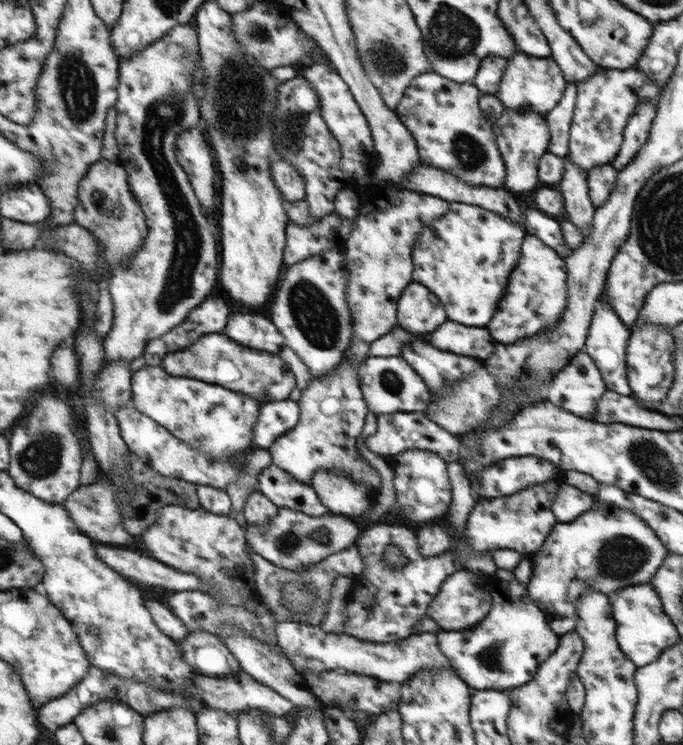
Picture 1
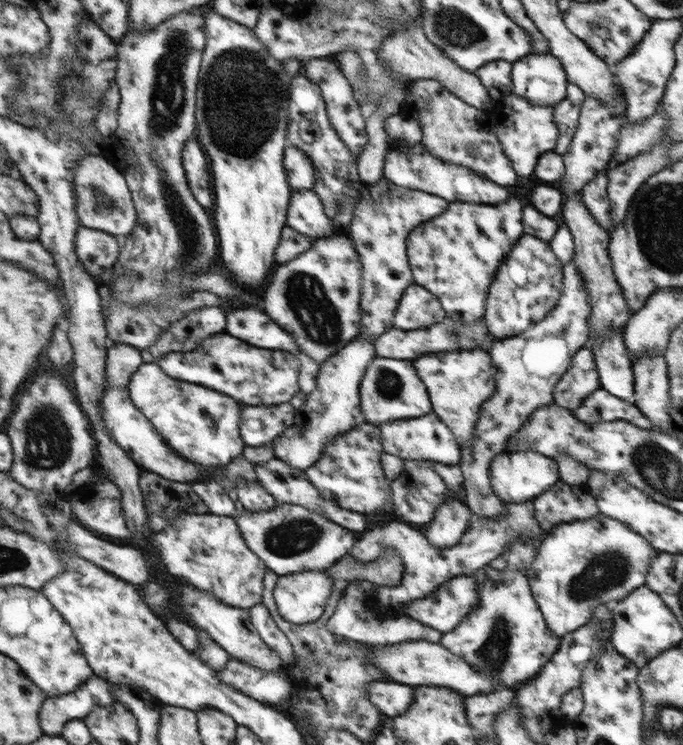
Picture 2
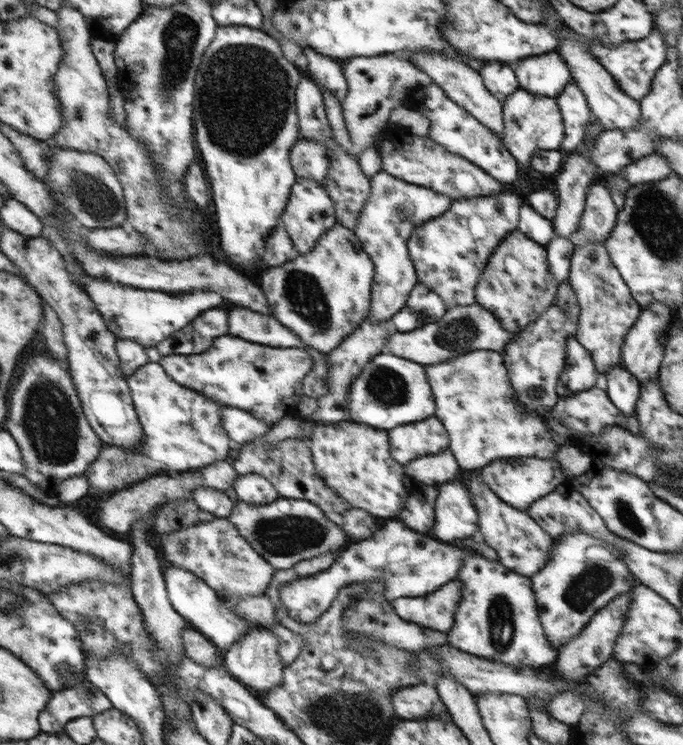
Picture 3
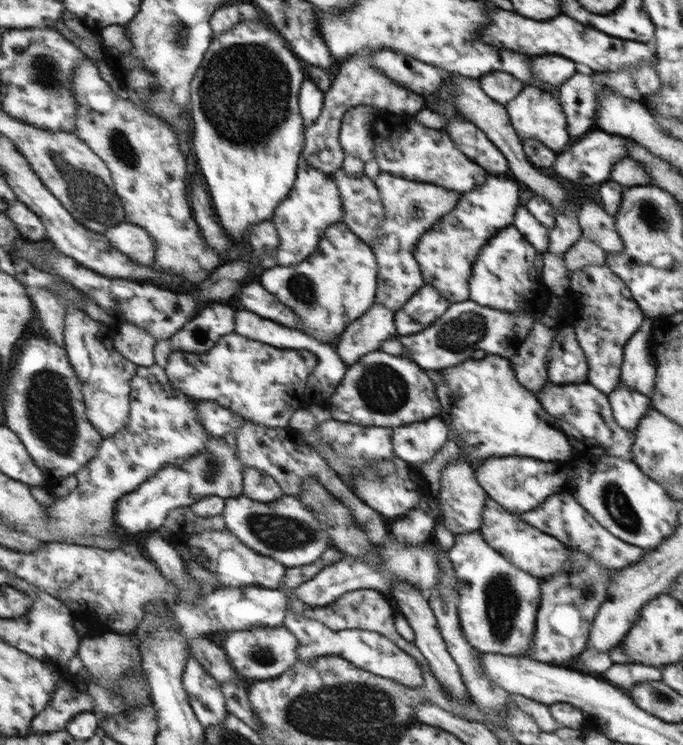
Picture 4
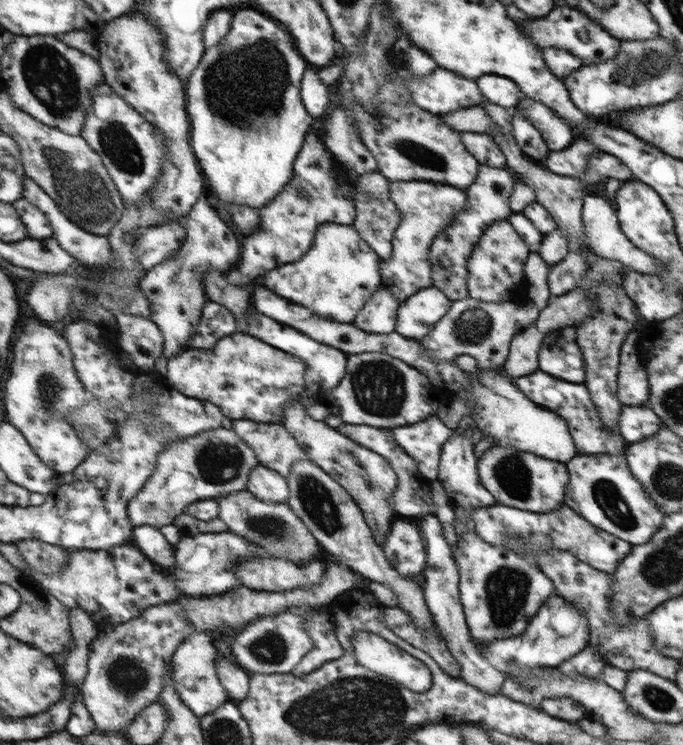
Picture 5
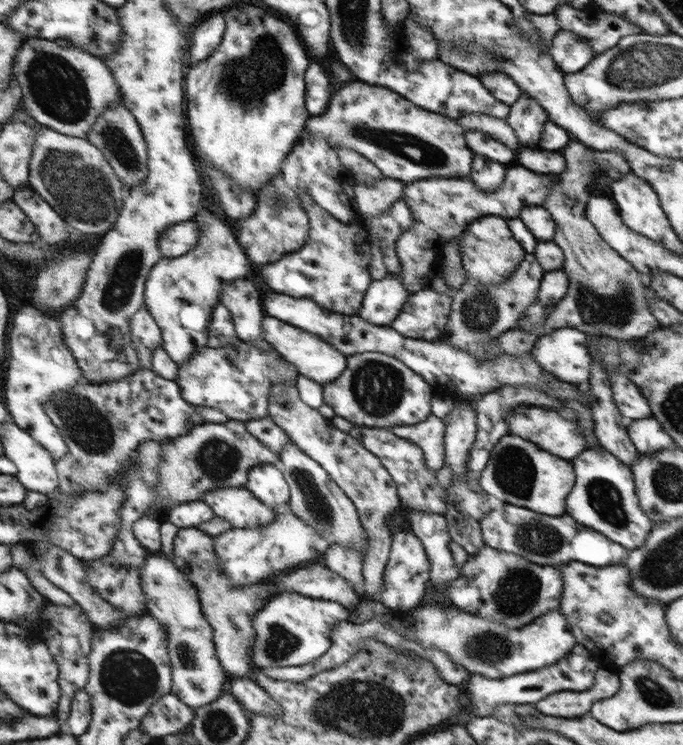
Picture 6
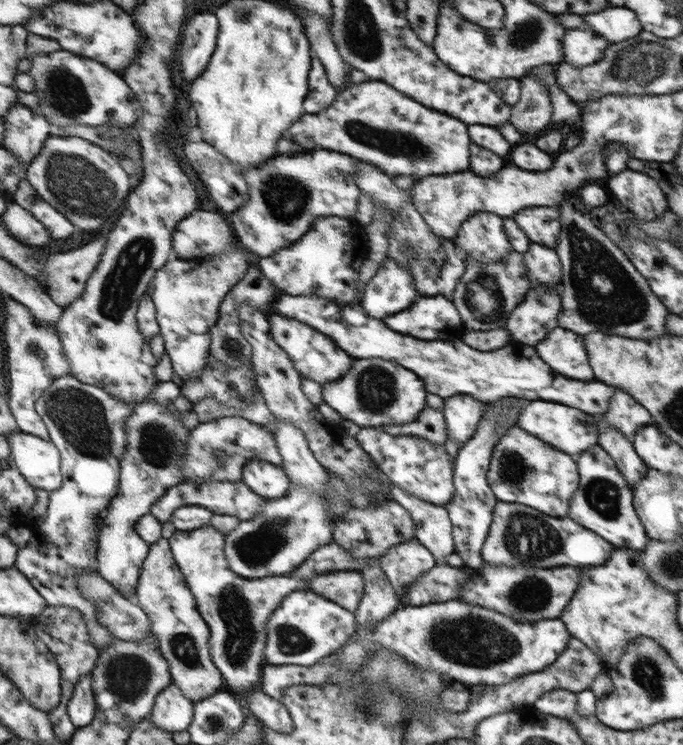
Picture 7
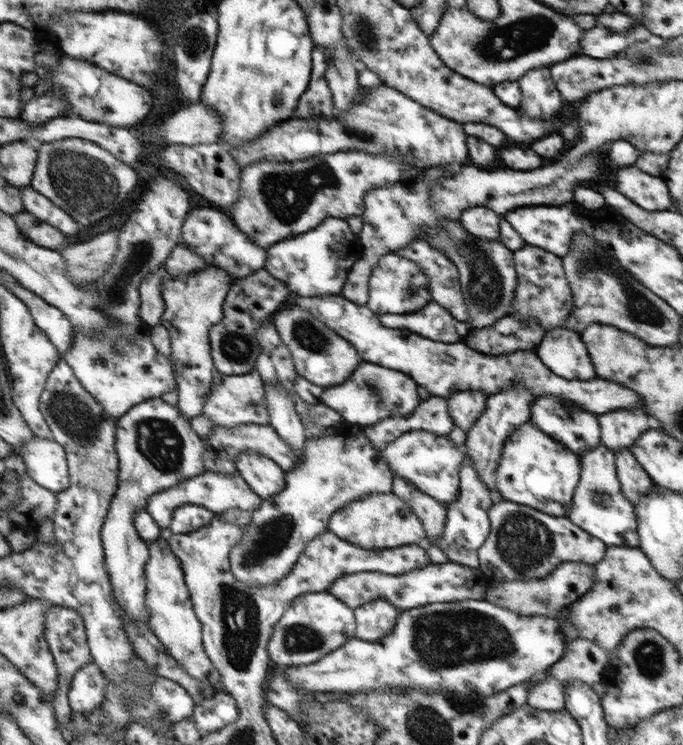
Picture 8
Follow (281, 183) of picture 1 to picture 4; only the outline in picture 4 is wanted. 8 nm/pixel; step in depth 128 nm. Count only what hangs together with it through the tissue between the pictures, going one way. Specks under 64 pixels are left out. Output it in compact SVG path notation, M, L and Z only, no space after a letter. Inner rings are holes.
M369 49L362 53L355 53L347 62L343 62L339 66L329 88L324 92L324 104L320 116L313 122L313 125L308 126L305 130L304 150L301 157L306 163L316 167L326 175L341 167L344 152L339 146L338 134L341 126L340 120L343 113L349 111L349 108L363 104L376 107L378 110L397 111L405 114L413 114L425 108L422 94L418 95L401 85L397 85L387 78L383 72L371 66L369 60L371 54L372 52Z

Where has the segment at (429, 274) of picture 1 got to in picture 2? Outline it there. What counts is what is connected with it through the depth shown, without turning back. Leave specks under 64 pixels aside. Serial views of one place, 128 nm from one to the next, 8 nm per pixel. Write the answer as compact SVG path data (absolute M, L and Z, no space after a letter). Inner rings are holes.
M507 198L503 206L451 201L439 216L408 232L408 263L414 282L440 301L447 317L471 323L485 314L487 287L497 265L524 234L521 202Z

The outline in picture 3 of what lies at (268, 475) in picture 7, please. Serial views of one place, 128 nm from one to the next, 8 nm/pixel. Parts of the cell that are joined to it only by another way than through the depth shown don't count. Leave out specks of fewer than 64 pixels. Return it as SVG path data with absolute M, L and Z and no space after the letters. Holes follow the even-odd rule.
M253 473L239 476L231 493L234 493L240 501L252 505L268 505L279 496L263 475Z

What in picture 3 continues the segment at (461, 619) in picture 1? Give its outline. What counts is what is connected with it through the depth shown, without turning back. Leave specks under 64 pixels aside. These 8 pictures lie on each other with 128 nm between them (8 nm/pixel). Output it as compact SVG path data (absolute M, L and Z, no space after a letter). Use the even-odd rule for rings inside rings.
M455 577L424 597L396 598L390 606L401 620L447 633L455 624L456 610L462 596L464 583Z

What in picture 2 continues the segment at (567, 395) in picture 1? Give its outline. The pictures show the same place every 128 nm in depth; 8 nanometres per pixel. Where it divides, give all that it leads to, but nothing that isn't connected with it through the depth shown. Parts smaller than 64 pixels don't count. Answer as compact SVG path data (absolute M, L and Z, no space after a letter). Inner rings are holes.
M583 346L577 349L567 372L553 386L553 402L560 408L577 410L599 388L595 356L588 346Z

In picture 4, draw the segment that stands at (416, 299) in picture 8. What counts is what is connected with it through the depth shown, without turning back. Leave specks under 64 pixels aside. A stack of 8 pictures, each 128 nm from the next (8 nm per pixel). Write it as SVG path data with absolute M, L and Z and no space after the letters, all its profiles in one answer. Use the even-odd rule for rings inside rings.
M377 302L347 326L345 334L341 334L341 342L335 344L345 366L356 364L361 357L377 350L381 340L395 336L393 314L384 303Z

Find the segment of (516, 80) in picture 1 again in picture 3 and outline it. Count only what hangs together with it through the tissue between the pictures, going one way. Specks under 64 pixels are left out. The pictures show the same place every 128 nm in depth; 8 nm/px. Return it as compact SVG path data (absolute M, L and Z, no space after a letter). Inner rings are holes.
M555 51L521 59L514 76L518 88L554 99L572 81L568 64Z

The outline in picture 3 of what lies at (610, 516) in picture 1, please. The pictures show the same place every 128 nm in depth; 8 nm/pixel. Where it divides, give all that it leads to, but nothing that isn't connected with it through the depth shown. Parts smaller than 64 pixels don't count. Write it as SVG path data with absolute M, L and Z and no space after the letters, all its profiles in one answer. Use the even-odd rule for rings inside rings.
M583 532L567 533L555 538L547 564L530 578L535 589L538 618L543 634L547 636L547 642L556 653L573 637L580 634L584 625L591 620L593 613L603 609L611 599L628 592L629 588L636 584L635 576L625 566L623 559L620 558L620 551L617 551L616 547L611 547L608 543L602 542L601 538L593 538L591 534L583 534Z

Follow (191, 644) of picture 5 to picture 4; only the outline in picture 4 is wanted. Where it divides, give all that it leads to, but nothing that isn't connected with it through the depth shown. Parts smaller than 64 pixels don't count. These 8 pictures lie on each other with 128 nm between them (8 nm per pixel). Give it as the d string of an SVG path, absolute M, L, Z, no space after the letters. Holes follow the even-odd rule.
M188 656L183 674L183 688L204 729L224 724L226 706L220 684L215 682L195 657Z

